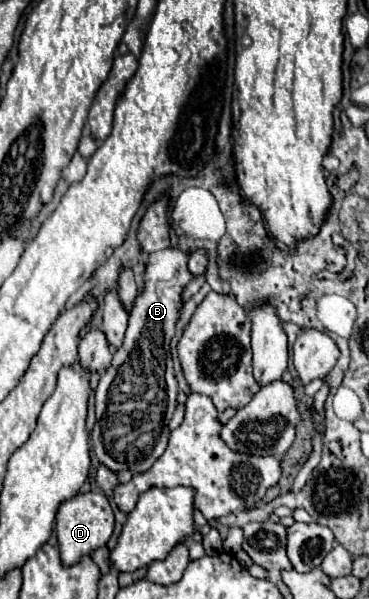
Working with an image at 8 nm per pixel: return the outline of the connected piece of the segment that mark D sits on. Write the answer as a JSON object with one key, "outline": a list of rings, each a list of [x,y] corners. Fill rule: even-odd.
{"outline":[[[78,493],[74,499],[62,503],[56,515],[56,535],[60,543],[60,559],[64,567],[76,565],[82,557],[92,555],[104,547],[114,531],[114,515],[108,499],[102,493]]]}

